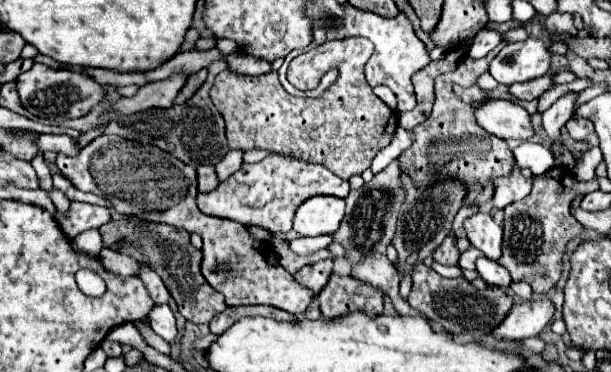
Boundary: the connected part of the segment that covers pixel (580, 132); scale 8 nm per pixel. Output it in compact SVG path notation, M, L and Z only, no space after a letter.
M569 119L565 127L567 127L569 135L571 135L573 139L577 139L577 141L583 141L589 133L595 131L595 129L593 129L593 123L591 123L589 119Z

